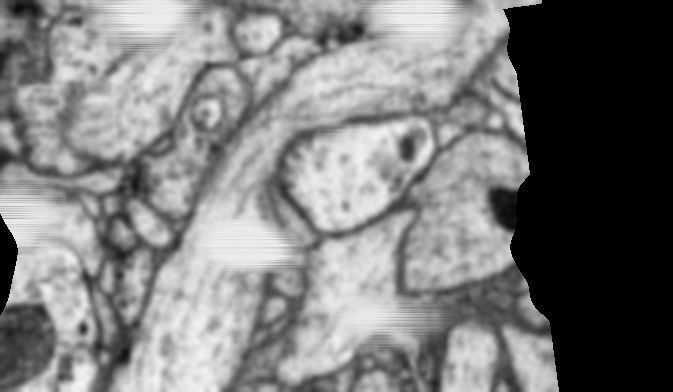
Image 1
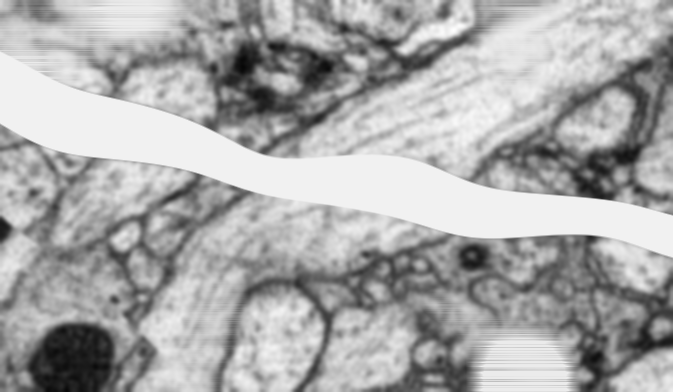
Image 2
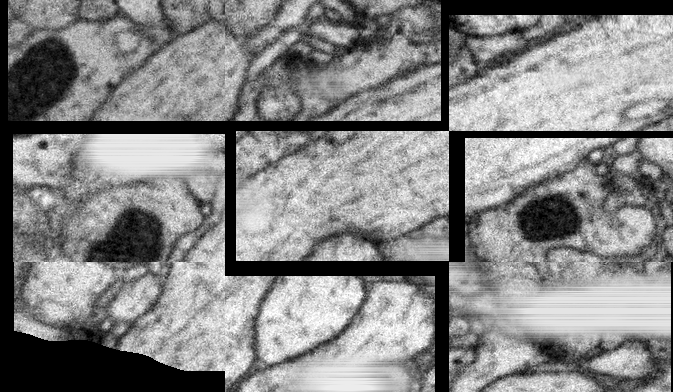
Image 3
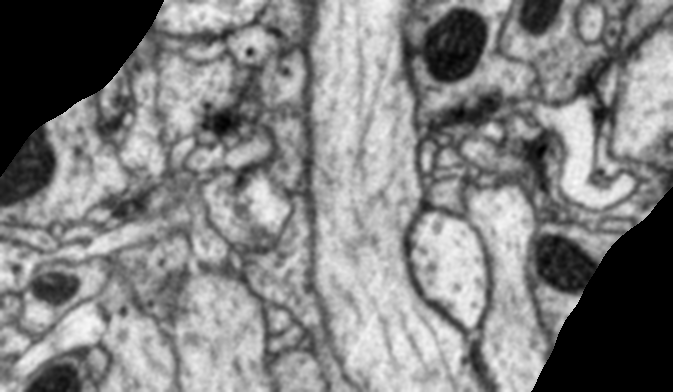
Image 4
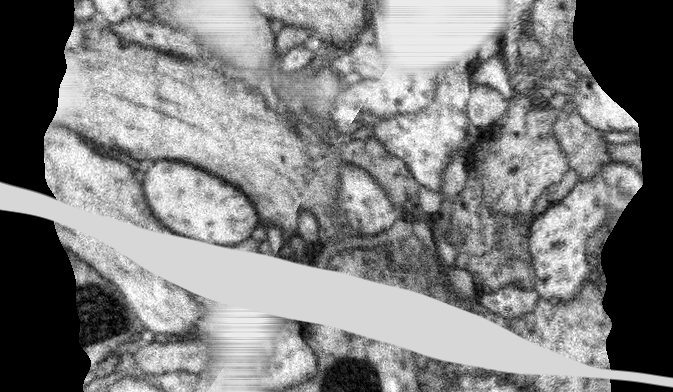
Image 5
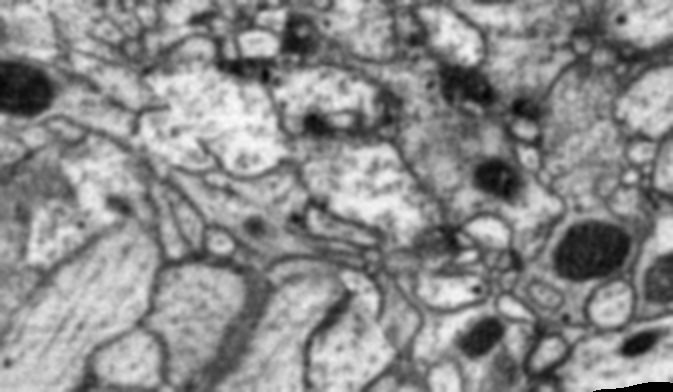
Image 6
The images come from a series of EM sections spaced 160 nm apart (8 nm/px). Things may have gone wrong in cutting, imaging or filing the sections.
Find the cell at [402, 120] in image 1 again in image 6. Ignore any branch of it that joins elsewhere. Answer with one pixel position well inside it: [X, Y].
[365, 339]

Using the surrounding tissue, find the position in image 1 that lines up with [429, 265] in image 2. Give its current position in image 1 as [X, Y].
[289, 343]

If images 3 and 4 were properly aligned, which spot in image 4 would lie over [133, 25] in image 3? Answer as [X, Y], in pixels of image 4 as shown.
[124, 335]

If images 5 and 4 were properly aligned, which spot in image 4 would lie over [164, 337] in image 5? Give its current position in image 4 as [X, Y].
[532, 211]

